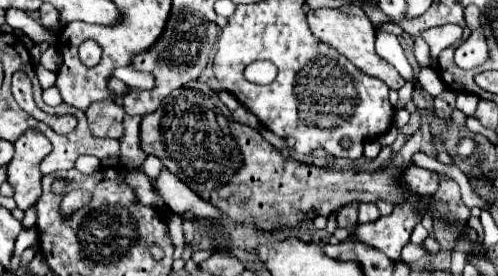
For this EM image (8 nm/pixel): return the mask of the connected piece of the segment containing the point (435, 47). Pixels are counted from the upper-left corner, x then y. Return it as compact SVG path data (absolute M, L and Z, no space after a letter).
M446 24L423 31L421 36L429 46L433 70L437 70L440 53L459 40L462 34L462 28L454 24Z

